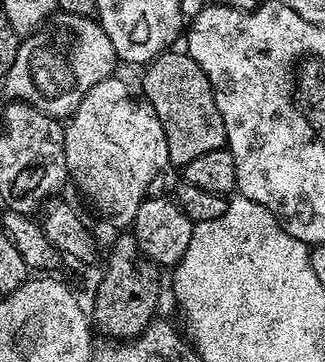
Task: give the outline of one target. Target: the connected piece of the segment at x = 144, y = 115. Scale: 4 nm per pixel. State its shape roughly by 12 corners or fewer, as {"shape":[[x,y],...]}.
{"shape":[[98,82],[64,134],[69,177],[116,230],[169,171],[162,122]]}

